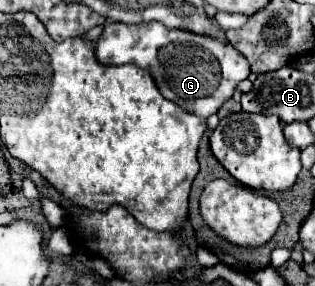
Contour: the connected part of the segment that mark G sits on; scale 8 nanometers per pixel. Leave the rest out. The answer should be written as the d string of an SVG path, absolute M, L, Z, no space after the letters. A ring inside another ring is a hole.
M160 22L106 24L98 38L96 56L102 64L136 64L148 70L164 98L200 118L216 114L218 108L232 98L234 88L250 74L246 58L234 46L228 46L228 42L184 30L170 30Z

